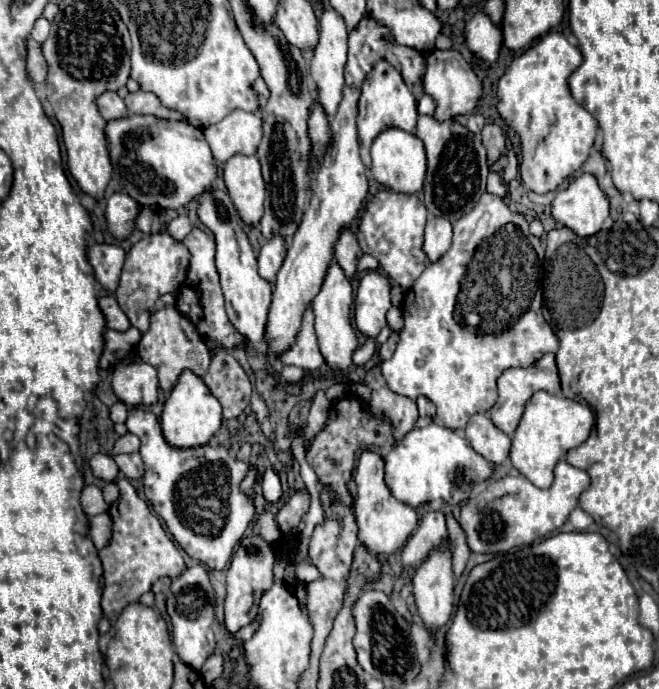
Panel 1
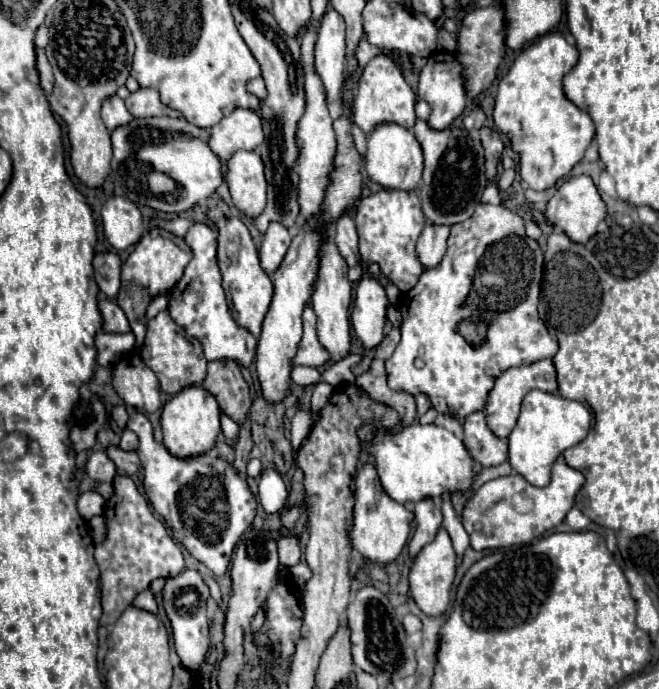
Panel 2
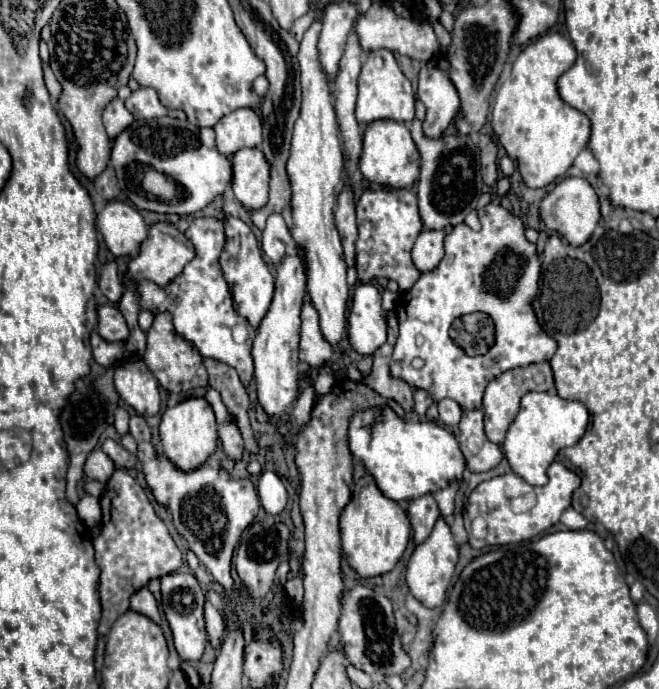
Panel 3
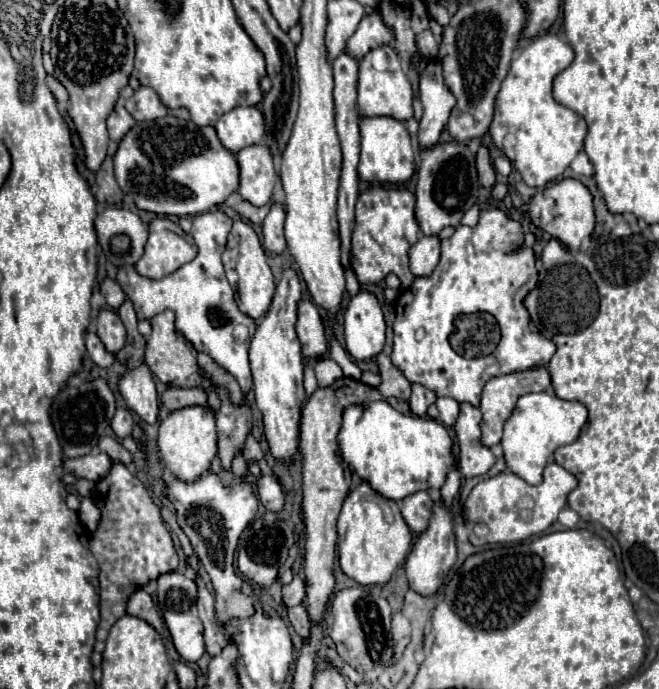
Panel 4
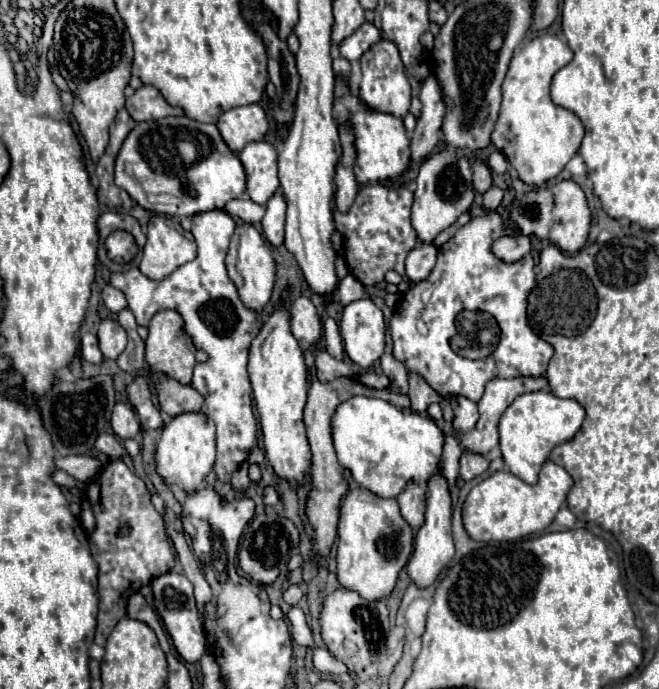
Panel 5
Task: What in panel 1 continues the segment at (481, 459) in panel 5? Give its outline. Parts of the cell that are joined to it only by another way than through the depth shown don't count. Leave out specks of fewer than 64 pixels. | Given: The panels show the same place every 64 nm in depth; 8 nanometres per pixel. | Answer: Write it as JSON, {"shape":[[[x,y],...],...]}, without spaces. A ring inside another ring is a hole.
{"shape":[[[474,414],[466,424],[468,444],[492,464],[502,464],[510,454],[510,436],[500,432],[486,414]]]}

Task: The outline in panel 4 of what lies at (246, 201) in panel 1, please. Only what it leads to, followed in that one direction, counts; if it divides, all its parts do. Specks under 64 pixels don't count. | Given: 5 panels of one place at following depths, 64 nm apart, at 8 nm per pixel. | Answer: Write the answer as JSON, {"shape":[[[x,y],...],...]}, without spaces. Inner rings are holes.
{"shape":[[[252,144],[236,154],[240,164],[240,188],[238,194],[254,206],[264,206],[272,198],[278,174],[274,170],[272,152],[266,144]]]}

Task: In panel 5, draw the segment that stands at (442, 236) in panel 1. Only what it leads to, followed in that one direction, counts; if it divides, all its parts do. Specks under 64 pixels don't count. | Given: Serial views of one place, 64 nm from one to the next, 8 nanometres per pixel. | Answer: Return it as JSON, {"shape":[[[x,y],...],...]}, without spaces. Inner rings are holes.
{"shape":[[[420,244],[416,246],[406,258],[406,276],[412,284],[426,280],[436,264],[436,246],[434,244]]]}

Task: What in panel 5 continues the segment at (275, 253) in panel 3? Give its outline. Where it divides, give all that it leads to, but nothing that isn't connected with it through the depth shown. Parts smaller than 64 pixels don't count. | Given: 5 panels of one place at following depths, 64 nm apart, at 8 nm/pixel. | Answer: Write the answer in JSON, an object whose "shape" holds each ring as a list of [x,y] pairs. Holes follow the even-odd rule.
{"shape":[[[274,194],[266,204],[266,214],[262,218],[264,236],[272,246],[284,242],[284,224],[286,224],[286,198],[284,194]]]}

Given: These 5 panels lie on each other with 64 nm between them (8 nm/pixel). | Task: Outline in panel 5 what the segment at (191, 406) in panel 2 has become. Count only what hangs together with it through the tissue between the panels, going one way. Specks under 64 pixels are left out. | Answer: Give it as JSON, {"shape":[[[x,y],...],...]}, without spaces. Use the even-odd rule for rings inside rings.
{"shape":[[[186,412],[172,418],[160,436],[156,448],[156,472],[168,486],[178,486],[182,492],[192,494],[200,488],[214,466],[216,456],[216,430],[212,420],[200,412]]]}

